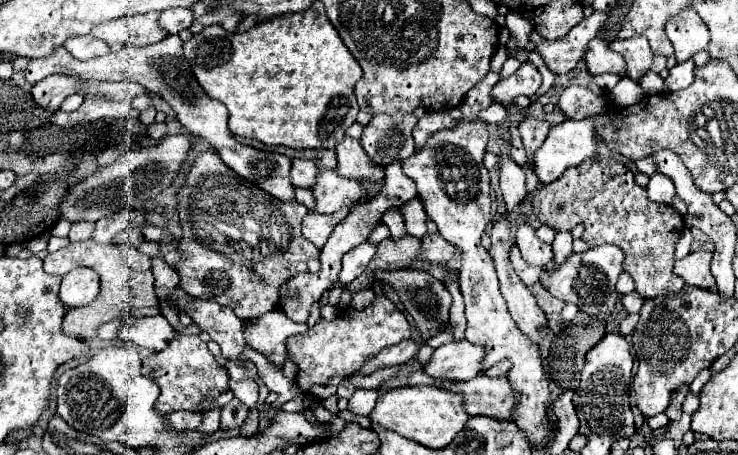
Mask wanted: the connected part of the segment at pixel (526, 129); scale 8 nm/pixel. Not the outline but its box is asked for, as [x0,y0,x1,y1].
[518,119,550,167]

